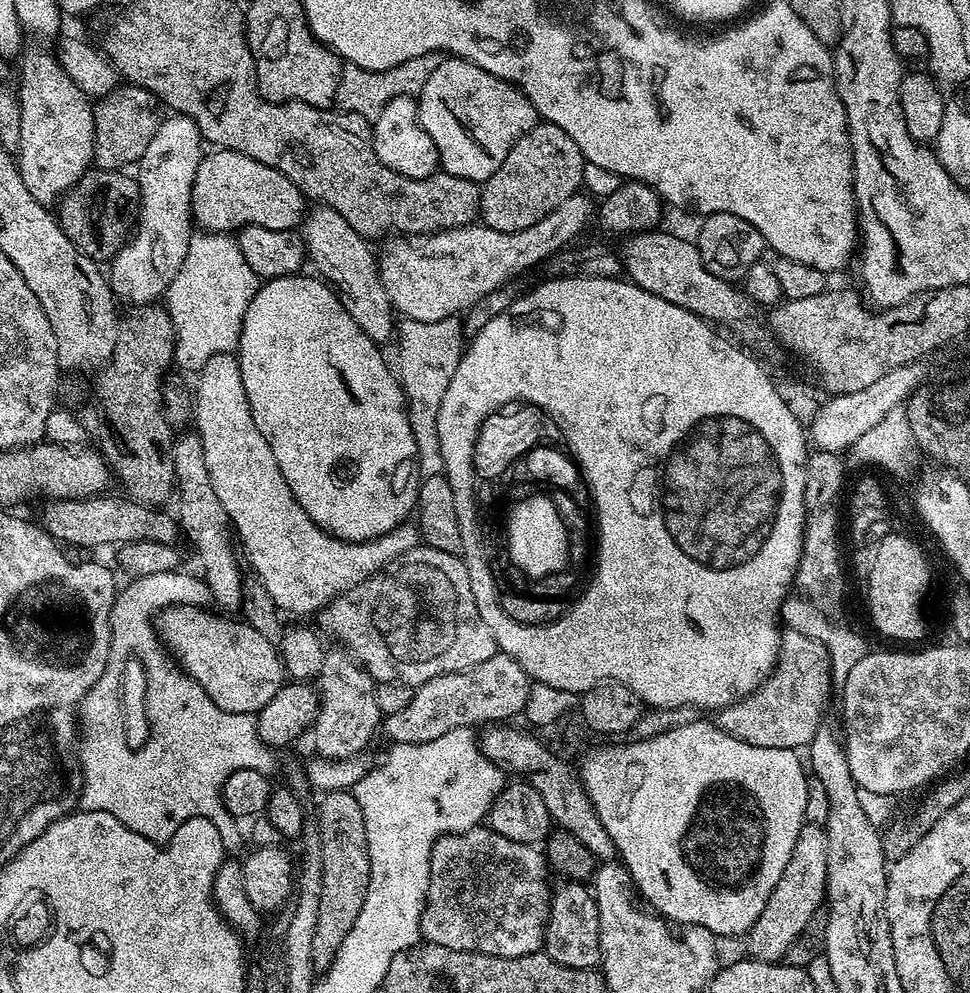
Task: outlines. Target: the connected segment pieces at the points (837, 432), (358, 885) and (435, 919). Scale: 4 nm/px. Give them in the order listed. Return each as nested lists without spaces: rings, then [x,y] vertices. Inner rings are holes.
[[[923,363],[907,364],[898,366],[898,370],[890,370],[890,374],[885,374],[878,378],[878,382],[873,382],[871,386],[866,386],[866,390],[854,390],[854,394],[842,394],[841,396],[832,396],[828,401],[819,405],[819,412],[810,425],[810,440],[819,451],[839,452],[851,449],[853,444],[866,434],[890,410],[901,407],[907,401],[908,397],[925,383]],[[816,443],[816,444],[815,444]]]
[[[348,790],[327,793],[323,799],[316,814],[319,841],[322,842],[322,891],[311,946],[312,964],[318,974],[327,972],[333,964],[342,942],[361,913],[372,879],[365,822],[357,799]]]
[[[477,826],[437,838],[428,861],[428,894],[420,912],[420,934],[427,943],[459,952],[481,952],[483,956],[506,958],[518,958],[543,949],[554,888],[548,885],[550,869],[539,847],[514,842],[490,826]]]

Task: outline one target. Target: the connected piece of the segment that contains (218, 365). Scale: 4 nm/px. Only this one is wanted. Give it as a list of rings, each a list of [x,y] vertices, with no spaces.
[[[215,352],[198,369],[196,378],[194,428],[202,442],[202,454],[206,454],[206,470],[214,486],[214,494],[218,494],[218,502],[222,502],[232,522],[235,535],[242,545],[243,555],[246,560],[248,555],[248,560],[256,571],[255,579],[266,586],[270,598],[274,598],[281,613],[293,612],[296,616],[304,616],[307,612],[319,613],[337,594],[358,586],[386,567],[394,558],[398,558],[398,554],[417,547],[417,529],[408,522],[376,540],[364,540],[361,544],[351,544],[348,540],[339,540],[336,536],[323,532],[309,518],[306,510],[298,506],[294,494],[290,494],[290,486],[286,486],[286,478],[282,478],[278,462],[274,462],[274,450],[270,450],[266,438],[262,438],[258,426],[254,426],[254,414],[250,414],[246,386],[242,386],[239,359],[230,352]]]

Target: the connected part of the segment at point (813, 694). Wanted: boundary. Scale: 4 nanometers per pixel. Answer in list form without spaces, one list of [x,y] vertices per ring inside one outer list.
[[[788,630],[780,639],[780,659],[771,676],[751,696],[723,709],[718,723],[734,738],[750,742],[750,746],[800,750],[811,744],[814,734],[821,731],[820,719],[824,716],[828,695],[833,692],[832,659],[826,646]]]

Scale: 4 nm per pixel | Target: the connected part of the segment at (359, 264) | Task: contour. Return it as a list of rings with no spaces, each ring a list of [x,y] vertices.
[[[311,205],[302,221],[300,230],[304,239],[304,246],[309,261],[313,262],[314,269],[327,283],[337,288],[337,295],[346,312],[376,343],[385,343],[391,332],[396,328],[394,309],[389,302],[389,295],[382,286],[378,271],[378,260],[371,252],[369,241],[360,236],[350,222],[338,214],[332,207],[326,205]]]

